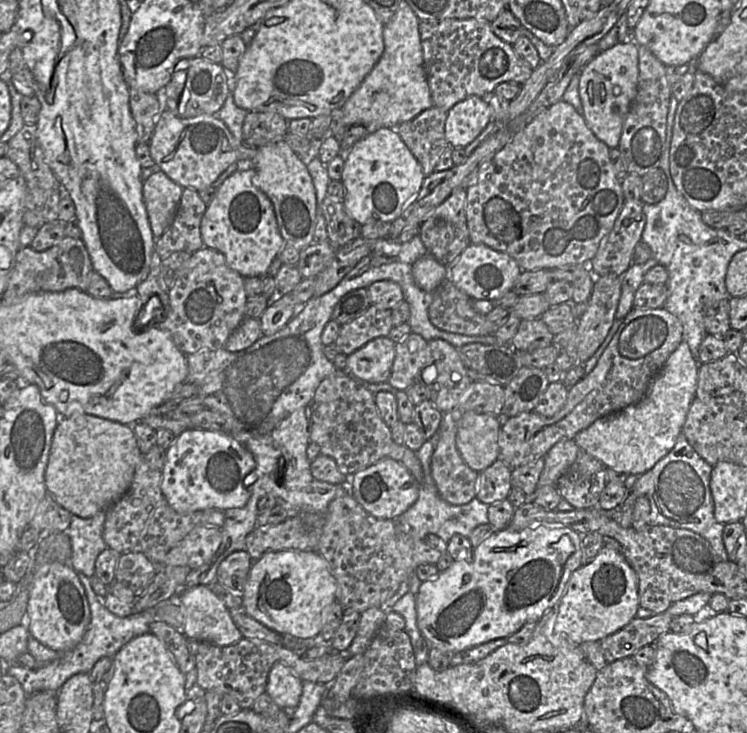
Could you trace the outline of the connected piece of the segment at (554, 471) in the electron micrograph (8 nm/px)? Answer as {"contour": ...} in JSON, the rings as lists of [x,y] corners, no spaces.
{"contour":[[[562,439],[546,454],[537,488],[556,486],[561,475],[574,463],[580,448],[572,439]]]}

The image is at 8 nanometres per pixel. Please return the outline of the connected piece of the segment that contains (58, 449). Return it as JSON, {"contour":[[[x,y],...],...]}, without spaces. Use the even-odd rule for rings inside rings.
{"contour":[[[94,415],[63,417],[53,433],[45,470],[48,494],[72,515],[90,518],[118,501],[130,488],[137,465],[143,459],[131,426]]]}

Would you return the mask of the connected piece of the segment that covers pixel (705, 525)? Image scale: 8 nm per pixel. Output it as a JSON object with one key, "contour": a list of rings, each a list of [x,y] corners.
{"contour":[[[684,432],[672,450],[650,470],[638,476],[633,490],[636,497],[645,496],[650,502],[648,525],[665,525],[698,533],[711,545],[721,561],[728,561],[723,542],[724,524],[714,517],[714,502],[710,490],[713,466],[706,462],[690,445]]]}

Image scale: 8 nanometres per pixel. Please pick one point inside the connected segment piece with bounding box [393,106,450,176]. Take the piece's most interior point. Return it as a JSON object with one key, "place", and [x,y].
{"place":[424,135]}

